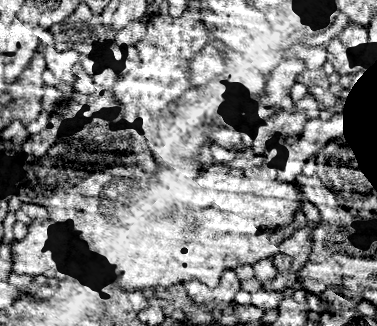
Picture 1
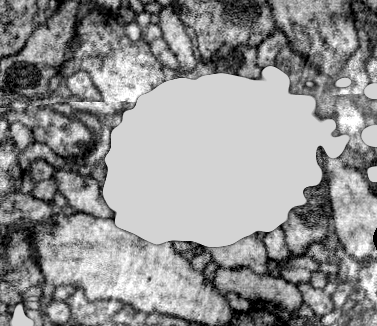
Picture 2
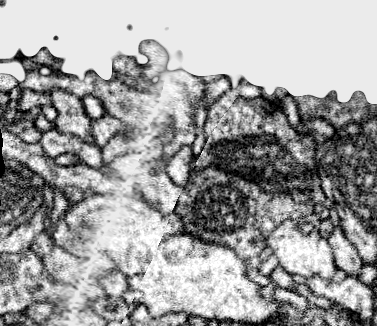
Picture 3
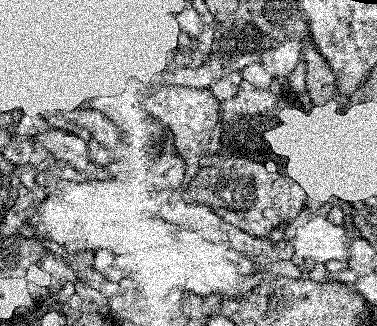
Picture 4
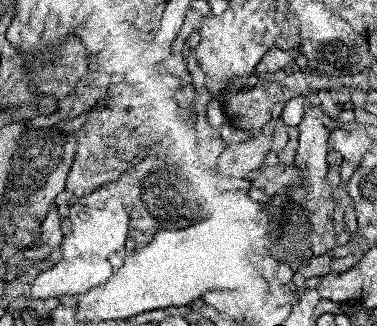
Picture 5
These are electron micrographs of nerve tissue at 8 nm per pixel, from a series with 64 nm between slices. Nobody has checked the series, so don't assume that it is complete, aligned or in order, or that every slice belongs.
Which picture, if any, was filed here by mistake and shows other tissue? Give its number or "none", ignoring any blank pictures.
none

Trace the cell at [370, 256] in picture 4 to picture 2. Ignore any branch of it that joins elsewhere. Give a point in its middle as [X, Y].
[276, 251]

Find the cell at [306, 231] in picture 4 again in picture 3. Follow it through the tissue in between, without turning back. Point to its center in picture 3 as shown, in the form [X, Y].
[301, 253]

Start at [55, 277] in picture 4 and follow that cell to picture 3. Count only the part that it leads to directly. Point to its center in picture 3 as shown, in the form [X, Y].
[61, 264]

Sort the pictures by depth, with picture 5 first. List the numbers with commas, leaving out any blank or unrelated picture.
5, 2, 3, 1, 4

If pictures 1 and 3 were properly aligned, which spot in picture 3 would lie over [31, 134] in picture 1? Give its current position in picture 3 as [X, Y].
[308, 138]

